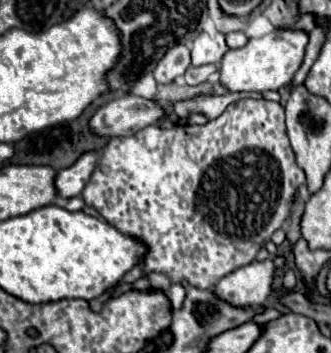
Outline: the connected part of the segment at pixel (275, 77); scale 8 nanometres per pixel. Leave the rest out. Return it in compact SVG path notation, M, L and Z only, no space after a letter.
M275 28L271 34L251 38L243 48L229 50L221 62L221 84L231 92L267 92L289 84L299 70L309 34L305 30Z

